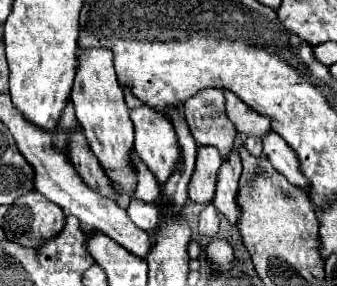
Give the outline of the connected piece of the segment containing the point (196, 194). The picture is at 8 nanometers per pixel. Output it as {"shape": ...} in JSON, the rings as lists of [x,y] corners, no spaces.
{"shape":[[[198,147],[196,169],[192,173],[188,195],[194,203],[210,203],[216,189],[216,173],[222,165],[222,157],[214,147]]]}

